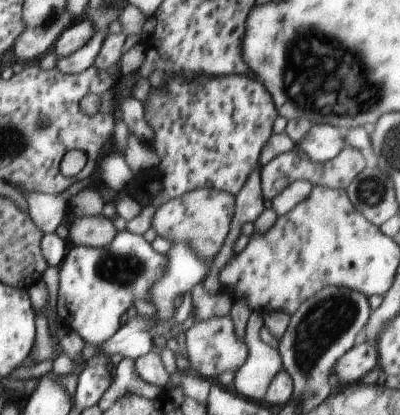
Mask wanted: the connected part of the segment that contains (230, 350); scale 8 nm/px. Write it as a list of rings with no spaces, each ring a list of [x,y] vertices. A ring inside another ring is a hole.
[[[228,314],[194,323],[182,333],[178,344],[188,366],[204,378],[217,378],[222,372],[235,373],[247,361],[247,343],[235,336],[234,326]]]

